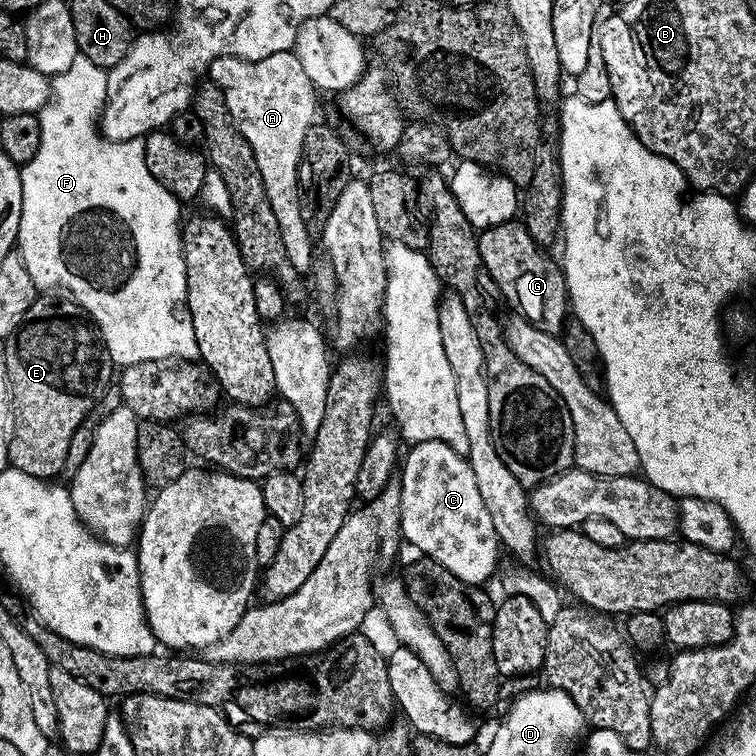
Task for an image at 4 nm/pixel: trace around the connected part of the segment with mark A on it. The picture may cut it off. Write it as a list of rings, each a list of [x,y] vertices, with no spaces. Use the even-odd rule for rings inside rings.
[[[295,51],[280,52],[276,57],[271,56],[261,60],[240,60],[237,56],[223,56],[208,67],[207,75],[210,77],[211,83],[217,84],[222,90],[222,94],[226,98],[226,106],[230,110],[242,138],[246,138],[246,142],[250,142],[250,150],[254,150],[254,162],[258,162],[258,170],[262,174],[266,194],[270,198],[274,218],[278,218],[278,226],[282,230],[286,258],[293,264],[297,272],[307,273],[307,268],[313,267],[313,233],[304,220],[300,161],[304,155],[306,130],[310,130],[310,126],[317,119],[316,96],[318,97],[318,89],[316,85],[310,82],[310,74],[306,74],[306,70],[302,70],[302,62],[296,56]]]

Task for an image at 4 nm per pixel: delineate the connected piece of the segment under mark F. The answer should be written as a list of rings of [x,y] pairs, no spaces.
[[[77,54],[74,62],[62,74],[51,77],[48,101],[38,113],[40,121],[40,141],[38,154],[30,158],[28,164],[20,168],[20,181],[22,182],[22,218],[16,235],[16,248],[22,262],[26,262],[26,270],[30,278],[40,290],[52,290],[57,284],[57,289],[63,290],[77,305],[90,317],[100,333],[103,351],[117,366],[137,364],[147,360],[163,360],[165,362],[192,362],[199,357],[198,342],[194,338],[194,326],[188,309],[188,287],[186,286],[186,262],[184,261],[184,242],[182,239],[182,216],[180,220],[181,201],[170,194],[146,170],[144,157],[144,141],[127,140],[114,142],[106,140],[98,131],[100,112],[106,102],[106,86],[108,73],[103,68],[94,66],[90,58]]]

